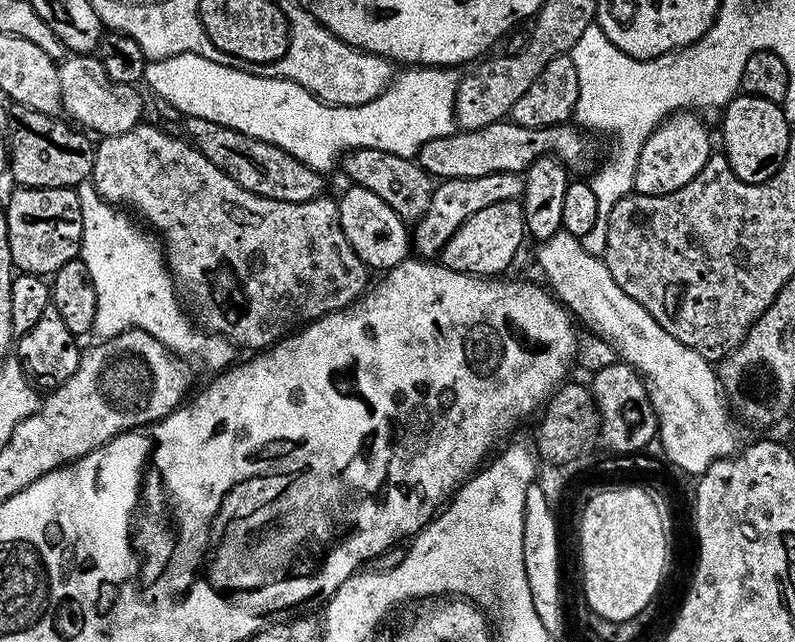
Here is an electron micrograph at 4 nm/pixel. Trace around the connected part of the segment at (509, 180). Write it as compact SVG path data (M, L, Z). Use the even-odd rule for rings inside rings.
M499 172L497 175L490 175L482 179L452 180L443 183L435 191L435 198L431 201L430 208L425 214L418 209L411 209L406 210L406 215L401 215L400 218L410 226L414 225L416 220L423 220L416 230L414 228L412 236L417 247L419 245L422 248L436 246L443 248L474 214L502 202L519 201L524 198L526 193L525 179L519 173L514 172Z

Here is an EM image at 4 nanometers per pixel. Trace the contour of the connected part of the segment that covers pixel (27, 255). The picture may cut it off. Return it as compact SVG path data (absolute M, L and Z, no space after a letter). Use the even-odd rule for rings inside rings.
M21 188L15 189L6 205L7 228L10 230L11 256L17 271L28 274L56 275L64 265L63 257L44 254L45 244L54 246L66 236L68 229L77 223L79 211L75 204L64 204L64 200L75 200L71 188Z

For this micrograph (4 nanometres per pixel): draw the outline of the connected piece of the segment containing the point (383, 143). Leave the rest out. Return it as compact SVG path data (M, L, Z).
M412 68L402 73L369 104L352 109L352 148L389 152L407 160L419 157L422 146L457 131L457 85L458 76L444 68Z

